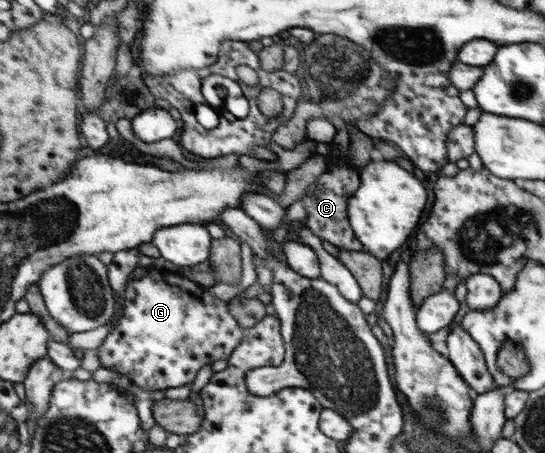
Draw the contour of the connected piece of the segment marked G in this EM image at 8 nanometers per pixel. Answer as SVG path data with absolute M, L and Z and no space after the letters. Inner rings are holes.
M151 269L141 279L131 281L128 284L128 291L126 292L126 307L123 313L124 315L120 318L119 324L106 338L105 343L99 348L101 367L127 375L133 384L145 395L153 391L162 391L169 389L169 387L181 387L181 385L185 385L185 383L191 383L191 381L195 379L197 371L199 371L203 365L207 365L207 363L213 364L217 360L228 360L230 356L234 354L234 351L240 346L243 335L245 335L245 330L239 326L239 323L233 319L231 313L229 313L225 301L217 299L213 293L207 293L205 287L197 285L196 282L185 278L185 276L161 269Z

